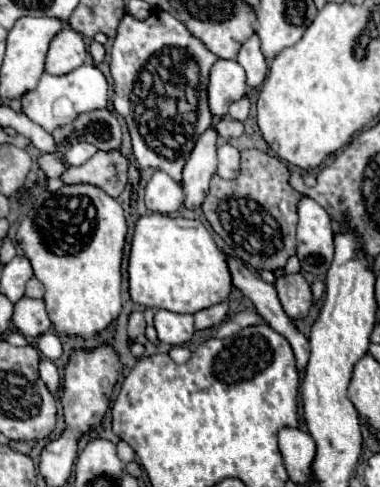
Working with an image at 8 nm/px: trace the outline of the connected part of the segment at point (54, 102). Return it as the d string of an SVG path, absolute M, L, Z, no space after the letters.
M81 65L79 69L61 77L43 73L37 89L25 93L21 97L21 103L23 103L23 111L31 121L39 123L45 131L53 133L55 127L71 123L79 113L103 109L107 105L107 99L109 99L109 83L105 75L95 65Z

